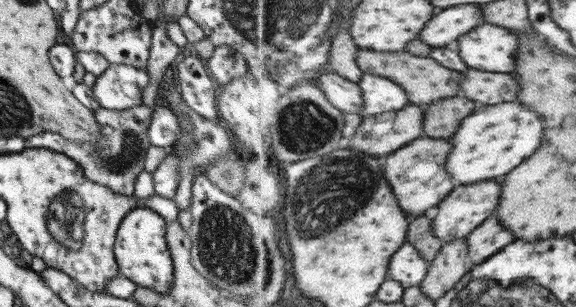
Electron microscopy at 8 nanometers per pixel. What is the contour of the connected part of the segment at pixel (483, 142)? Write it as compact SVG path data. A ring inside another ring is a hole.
M504 102L498 106L482 106L476 110L476 114L464 120L460 134L452 138L454 150L452 158L448 160L448 170L452 170L458 185L506 176L542 146L542 138L546 136L544 128L542 116L534 110L528 110L524 104Z

